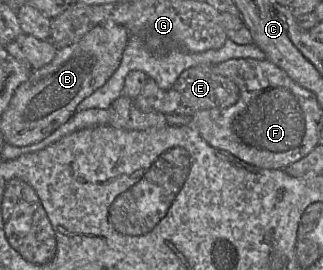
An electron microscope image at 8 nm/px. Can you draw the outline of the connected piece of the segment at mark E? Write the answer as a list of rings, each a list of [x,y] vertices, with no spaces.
[[[200,65],[183,71],[168,90],[159,88],[153,79],[147,78],[141,94],[134,99],[134,103],[139,110],[144,112],[179,114],[190,117],[200,110],[230,107],[238,100],[239,89],[231,79],[215,73],[214,66]]]

